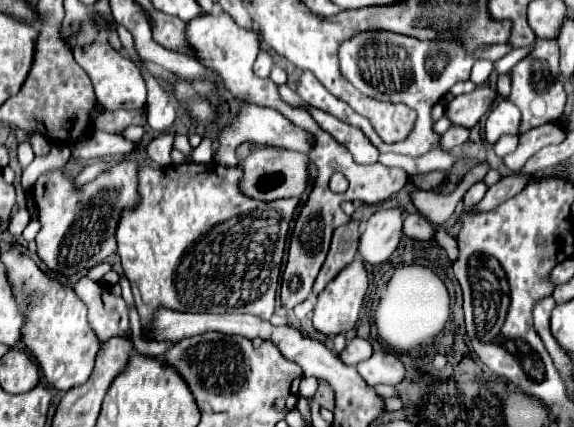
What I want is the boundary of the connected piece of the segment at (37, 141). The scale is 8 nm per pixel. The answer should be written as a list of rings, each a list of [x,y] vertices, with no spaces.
[[[34,135],[32,137],[32,149],[34,149],[34,155],[46,155],[50,151],[50,143],[46,137]]]

